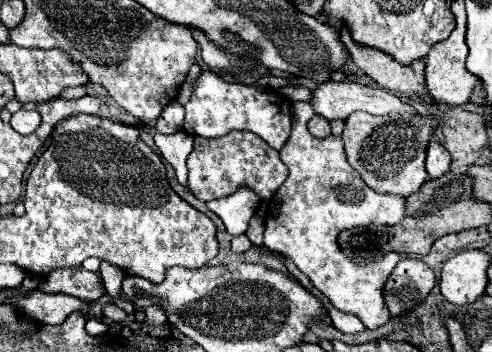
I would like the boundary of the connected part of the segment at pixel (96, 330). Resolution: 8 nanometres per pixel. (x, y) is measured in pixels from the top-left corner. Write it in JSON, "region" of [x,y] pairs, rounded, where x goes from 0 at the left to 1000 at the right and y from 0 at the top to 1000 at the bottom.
{"region":[[[191,903],[179,906],[173,920],[177,946],[185,955],[201,955],[220,940],[220,926]]]}

